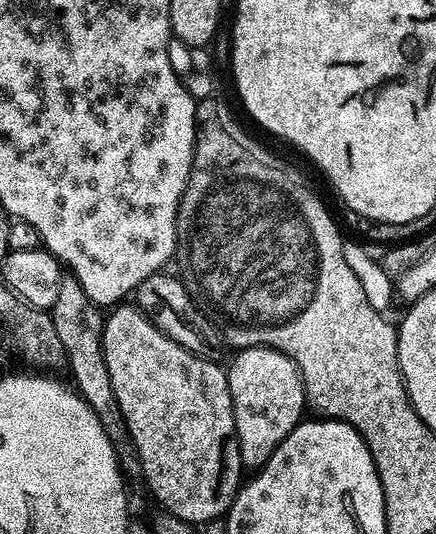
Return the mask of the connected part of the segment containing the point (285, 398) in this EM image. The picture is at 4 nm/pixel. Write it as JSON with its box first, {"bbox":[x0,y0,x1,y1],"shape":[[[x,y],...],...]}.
{"bbox":[226,347,305,469],"shape":[[[246,347],[237,350],[235,354],[232,364],[227,364],[226,370],[232,408],[234,409],[234,425],[238,437],[240,461],[245,468],[259,469],[272,456],[274,449],[278,449],[278,445],[283,439],[305,418],[304,379],[300,376],[300,370],[296,367],[296,362],[280,351],[275,351],[272,347]]]}

